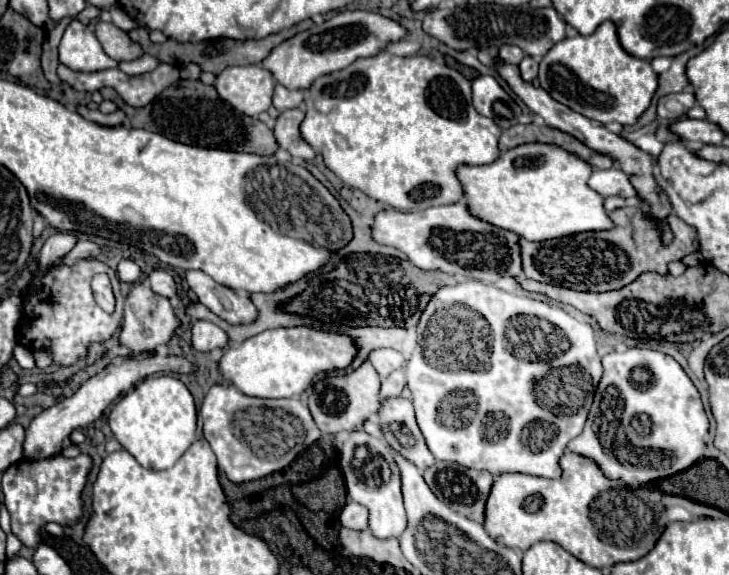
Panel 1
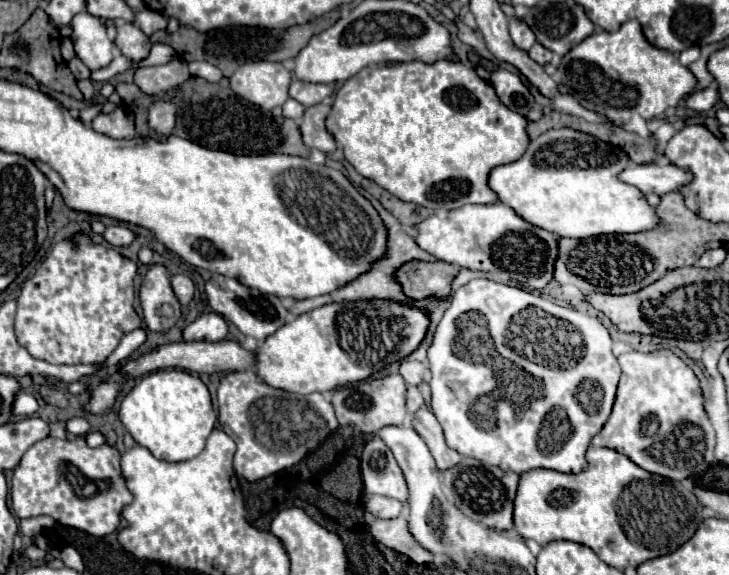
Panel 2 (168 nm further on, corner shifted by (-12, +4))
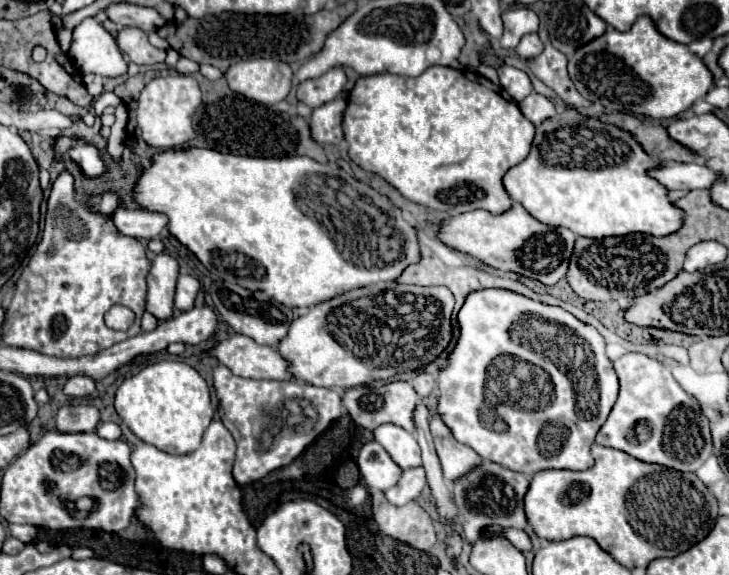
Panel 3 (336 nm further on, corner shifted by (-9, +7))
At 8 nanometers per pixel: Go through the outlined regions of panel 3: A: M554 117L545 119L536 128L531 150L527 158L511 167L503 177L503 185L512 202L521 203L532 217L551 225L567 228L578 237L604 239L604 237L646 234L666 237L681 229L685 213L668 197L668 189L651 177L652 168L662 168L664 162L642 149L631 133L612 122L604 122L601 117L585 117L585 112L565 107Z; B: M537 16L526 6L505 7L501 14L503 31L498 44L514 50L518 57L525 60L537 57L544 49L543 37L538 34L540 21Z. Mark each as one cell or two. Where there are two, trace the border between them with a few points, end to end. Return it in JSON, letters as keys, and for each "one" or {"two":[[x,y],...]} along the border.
{"A":"one","B":{"two":[[537,32],[525,34],[518,41],[514,50]]}}

